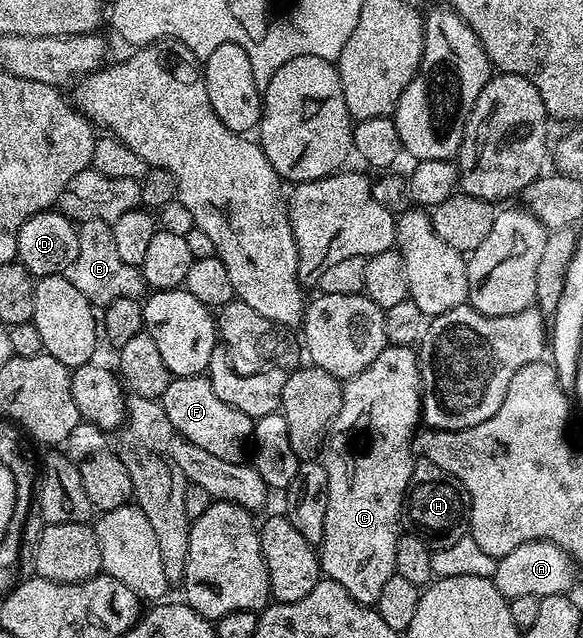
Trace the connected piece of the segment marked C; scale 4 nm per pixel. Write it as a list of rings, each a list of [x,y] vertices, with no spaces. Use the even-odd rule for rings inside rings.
[[[388,344],[364,372],[343,385],[340,412],[320,454],[322,466],[328,472],[328,512],[324,516],[324,536],[320,543],[320,570],[362,606],[377,607],[384,584],[395,573],[398,525],[402,518],[404,522],[404,499],[415,473],[410,454],[421,417],[418,355],[411,347]]]

